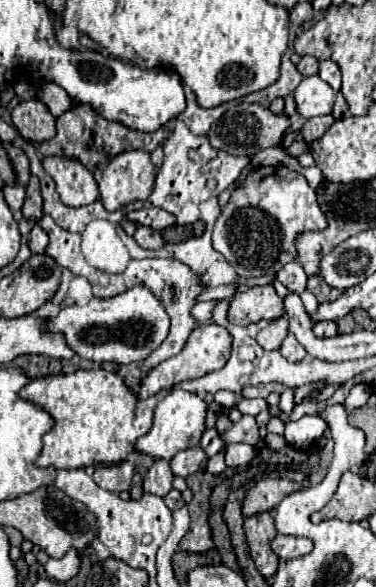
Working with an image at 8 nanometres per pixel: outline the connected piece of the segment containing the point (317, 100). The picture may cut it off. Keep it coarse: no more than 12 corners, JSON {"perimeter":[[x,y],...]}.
{"perimeter":[[306,76],[294,90],[308,120],[330,114],[334,90],[320,76]]}

